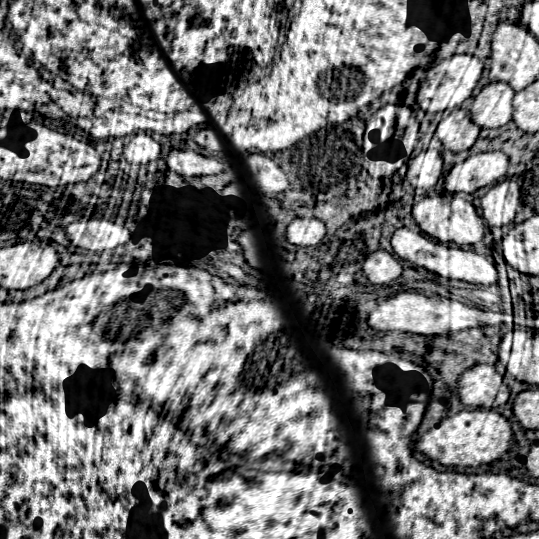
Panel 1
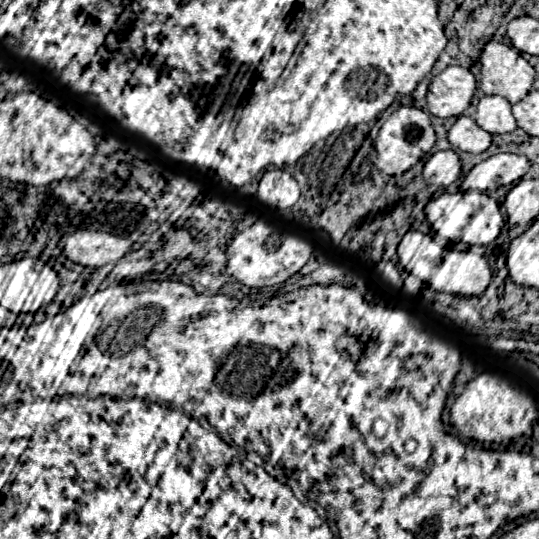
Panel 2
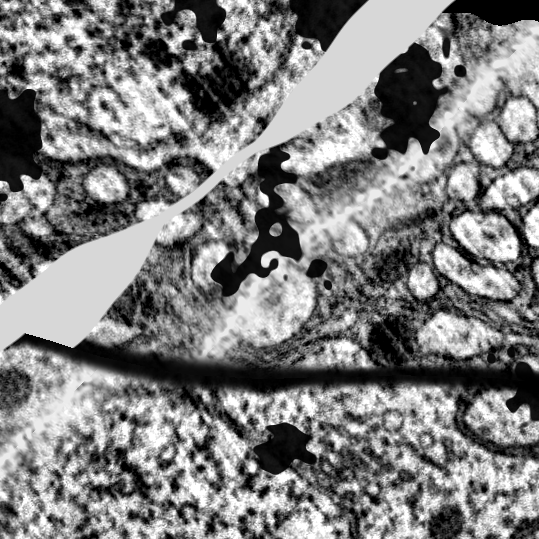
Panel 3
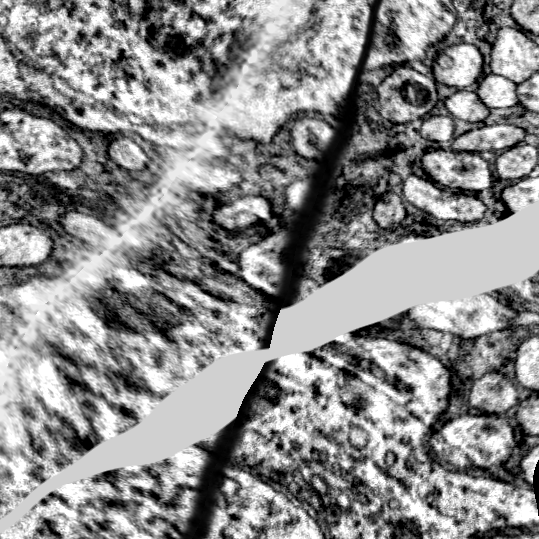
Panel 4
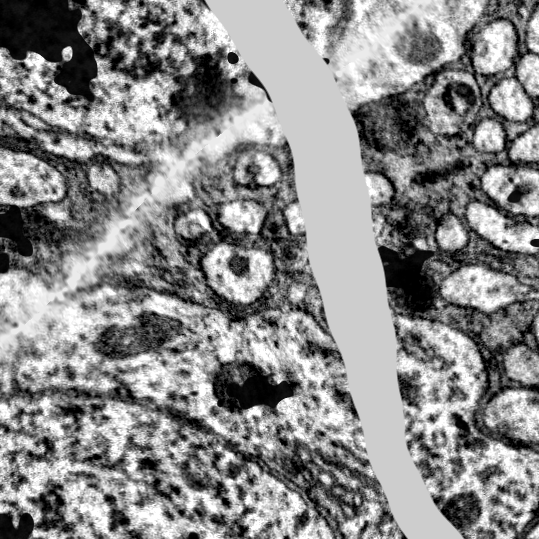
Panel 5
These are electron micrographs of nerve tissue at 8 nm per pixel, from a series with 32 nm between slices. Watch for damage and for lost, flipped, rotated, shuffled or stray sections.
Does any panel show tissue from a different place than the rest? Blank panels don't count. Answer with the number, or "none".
none

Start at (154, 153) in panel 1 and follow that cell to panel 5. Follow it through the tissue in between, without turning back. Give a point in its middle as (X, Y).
(103, 179)

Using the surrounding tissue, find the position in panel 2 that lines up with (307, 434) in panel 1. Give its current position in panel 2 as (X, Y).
(278, 445)

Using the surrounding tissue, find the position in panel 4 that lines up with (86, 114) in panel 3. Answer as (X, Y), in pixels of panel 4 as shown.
(113, 96)

